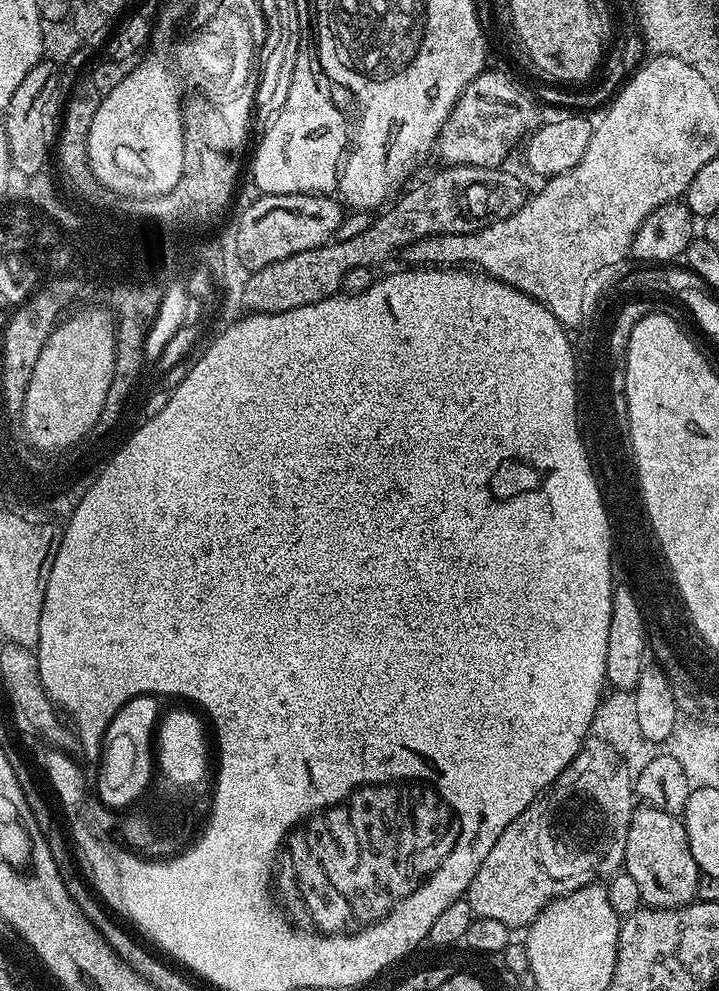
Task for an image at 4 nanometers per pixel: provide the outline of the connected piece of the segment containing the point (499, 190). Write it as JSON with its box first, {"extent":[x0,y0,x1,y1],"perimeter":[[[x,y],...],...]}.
{"extent":[288,165,528,309],"perimeter":[[[447,165],[441,167],[442,170],[434,173],[432,176],[428,177],[424,182],[420,183],[418,186],[412,188],[409,187],[402,195],[399,195],[384,211],[381,211],[369,226],[366,232],[362,232],[358,236],[351,240],[344,241],[331,241],[322,247],[316,248],[314,251],[303,251],[299,254],[292,254],[288,258],[288,282],[290,282],[290,307],[292,309],[297,309],[298,306],[312,305],[314,302],[324,301],[330,296],[337,295],[341,288],[343,287],[343,282],[345,274],[349,272],[350,269],[356,268],[374,268],[377,267],[376,264],[384,263],[388,258],[392,257],[395,253],[396,255],[403,251],[406,245],[412,244],[414,241],[421,240],[428,236],[437,236],[440,233],[446,234],[462,234],[462,233],[472,233],[476,232],[478,229],[483,228],[487,224],[491,224],[494,221],[500,221],[502,218],[508,218],[515,211],[520,210],[525,204],[528,197],[528,189],[526,190],[525,184],[522,182],[521,178],[516,176],[512,172],[506,171],[506,168],[486,168],[486,167],[466,167],[464,165]]]}

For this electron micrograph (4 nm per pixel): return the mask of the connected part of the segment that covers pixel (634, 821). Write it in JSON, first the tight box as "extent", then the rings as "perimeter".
{"extent":[623,805,700,908],"perimeter":[[[652,805],[637,807],[631,816],[627,831],[626,854],[623,869],[638,885],[641,901],[647,907],[679,908],[691,903],[697,896],[700,871],[690,853],[689,838],[683,819]]]}

